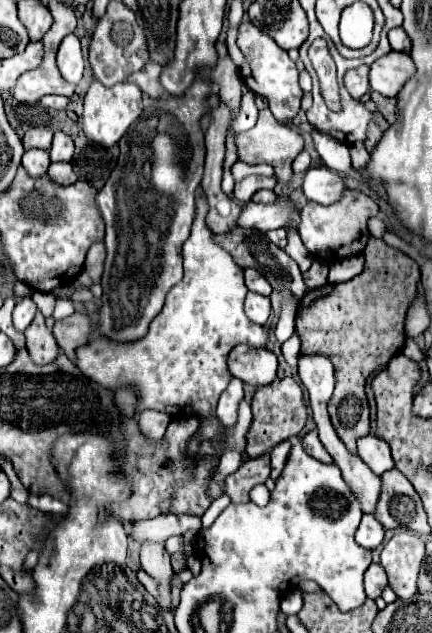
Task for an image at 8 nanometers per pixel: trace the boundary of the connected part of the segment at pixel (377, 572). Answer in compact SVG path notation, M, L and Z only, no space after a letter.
M373 563L365 573L365 593L367 593L367 597L377 599L385 587L387 587L385 569L379 563Z

